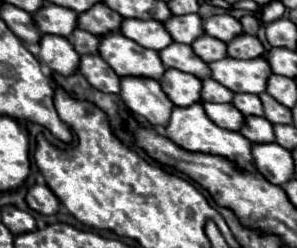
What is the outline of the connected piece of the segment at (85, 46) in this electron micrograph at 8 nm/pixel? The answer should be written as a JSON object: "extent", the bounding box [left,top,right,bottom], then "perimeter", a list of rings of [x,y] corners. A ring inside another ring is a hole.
{"extent":[69,27,99,55],"perimeter":[[[79,27],[71,33],[69,41],[71,41],[71,45],[75,47],[75,51],[77,51],[79,55],[91,55],[91,53],[95,55],[95,53],[97,53],[97,47],[99,47],[99,39],[97,39],[93,33],[83,31],[83,29],[79,29]]]}

